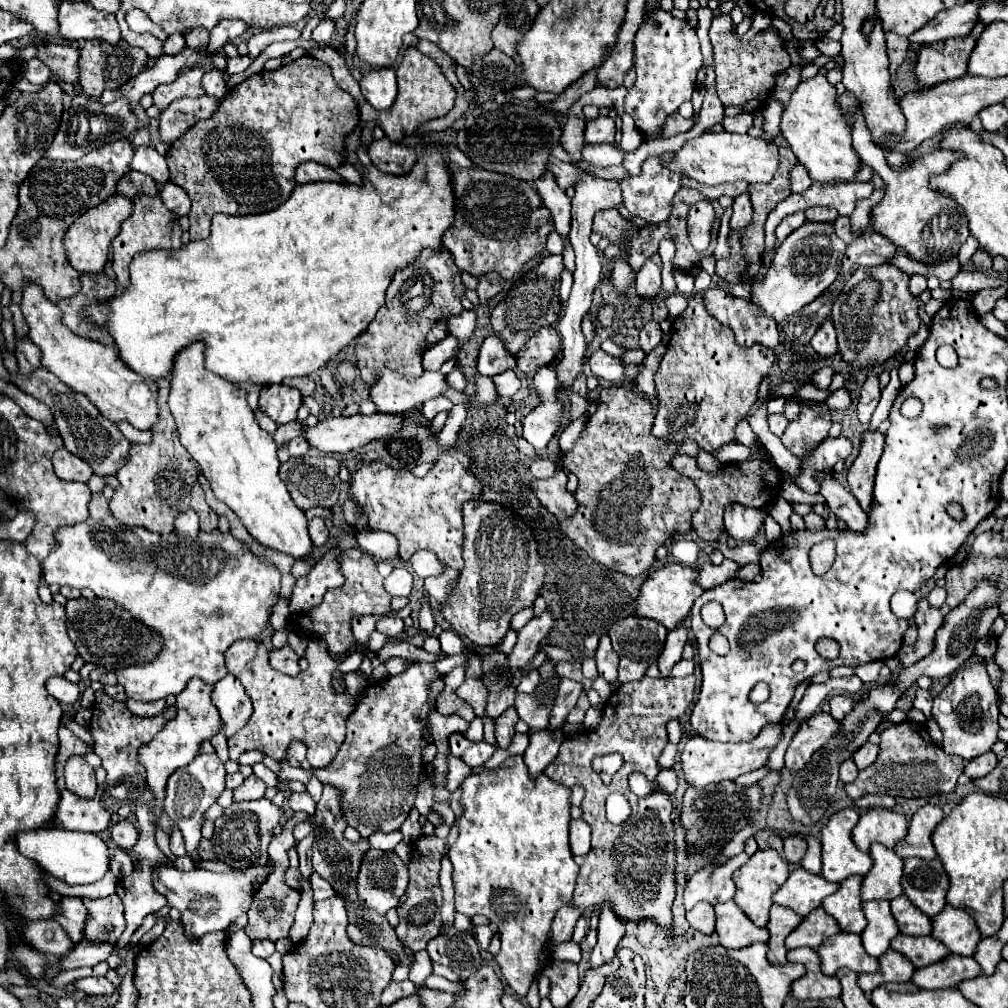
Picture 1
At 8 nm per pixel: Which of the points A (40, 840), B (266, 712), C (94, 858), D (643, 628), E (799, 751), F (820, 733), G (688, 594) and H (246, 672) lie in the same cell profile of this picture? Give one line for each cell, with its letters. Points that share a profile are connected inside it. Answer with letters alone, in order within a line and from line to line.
A C
B H
D
E F
G

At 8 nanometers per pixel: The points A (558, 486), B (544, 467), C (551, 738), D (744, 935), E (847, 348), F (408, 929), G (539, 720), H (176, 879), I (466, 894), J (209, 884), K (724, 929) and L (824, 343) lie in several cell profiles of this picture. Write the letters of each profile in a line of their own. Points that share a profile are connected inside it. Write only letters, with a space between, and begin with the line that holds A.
A
B
C
D K
E
F
G
H J
I
L

